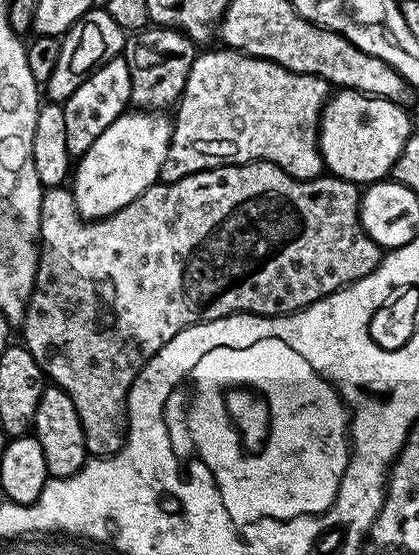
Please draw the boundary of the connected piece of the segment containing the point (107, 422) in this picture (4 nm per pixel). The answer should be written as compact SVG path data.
M257 161L255 163L231 163L229 167L215 167L209 171L199 171L193 175L182 177L173 183L158 181L142 197L130 201L118 213L105 219L83 219L74 205L74 197L67 186L49 187L42 197L42 213L40 214L40 264L34 281L32 296L24 314L22 330L24 330L23 346L38 361L45 376L55 386L70 393L70 401L74 401L74 409L78 409L78 417L82 421L82 433L86 437L84 448L89 456L107 457L116 455L124 448L124 440L130 430L130 396L132 386L138 373L182 329L192 327L196 323L205 323L221 319L227 315L291 315L309 307L314 301L334 293L338 289L350 286L354 281L366 277L380 264L382 248L364 231L360 224L359 186L345 179L321 177L319 179L295 179L272 163Z

